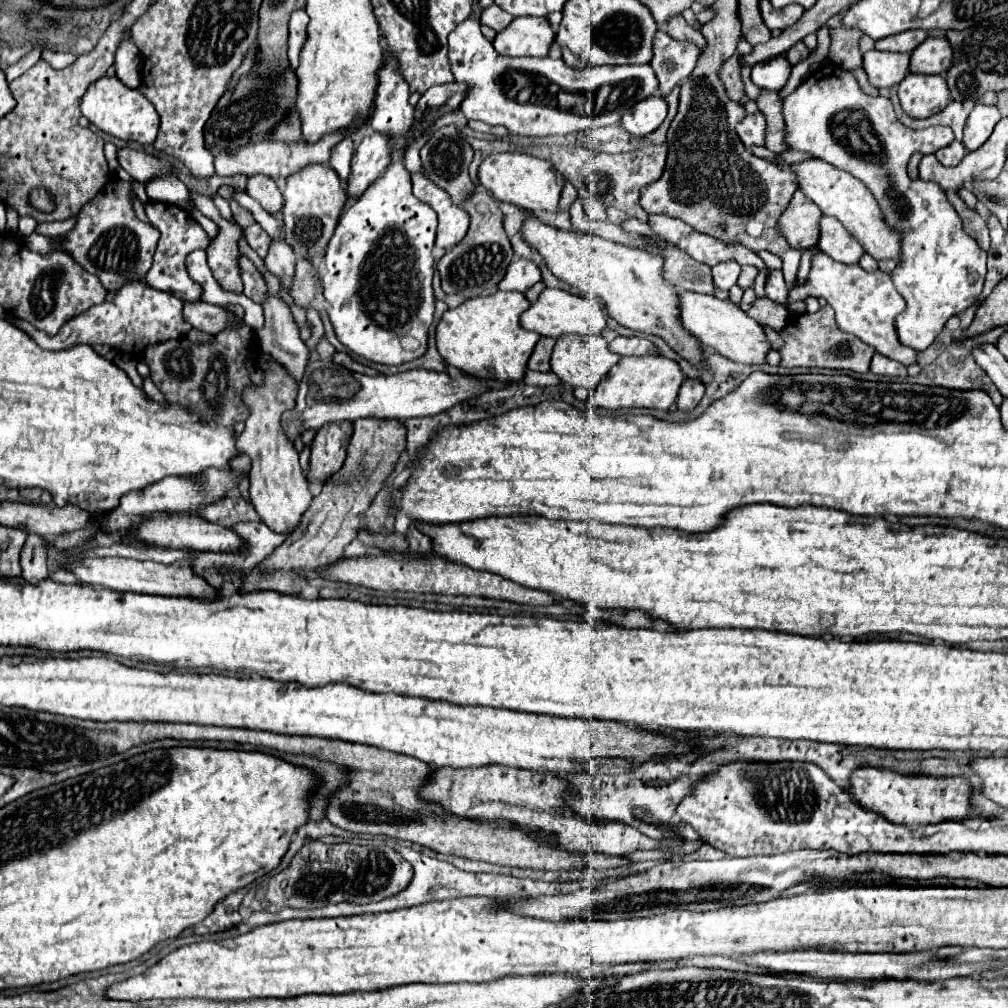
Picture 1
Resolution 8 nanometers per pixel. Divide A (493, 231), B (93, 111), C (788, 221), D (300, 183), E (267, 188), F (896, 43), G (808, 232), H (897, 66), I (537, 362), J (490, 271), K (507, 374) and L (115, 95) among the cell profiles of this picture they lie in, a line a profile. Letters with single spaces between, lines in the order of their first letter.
A J
B L
C G
D
E
F
H
I
K

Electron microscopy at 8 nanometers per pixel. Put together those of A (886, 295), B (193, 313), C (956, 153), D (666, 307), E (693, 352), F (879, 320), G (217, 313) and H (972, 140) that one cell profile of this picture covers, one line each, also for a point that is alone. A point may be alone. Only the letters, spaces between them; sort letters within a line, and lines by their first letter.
A F
B G
C
D E
H

